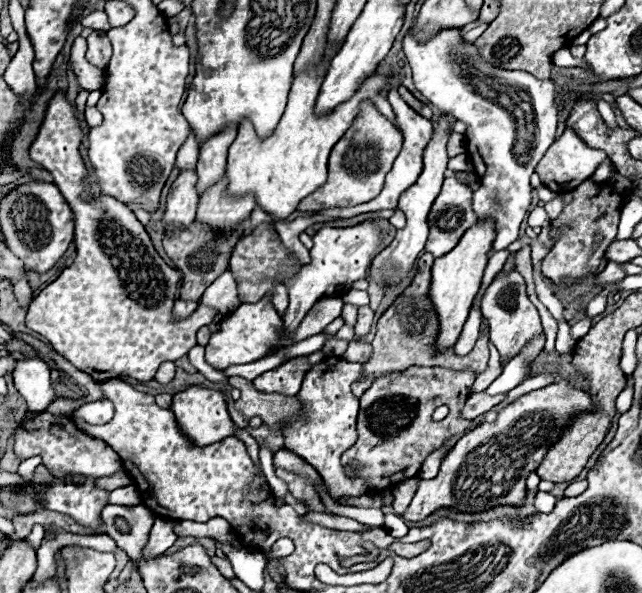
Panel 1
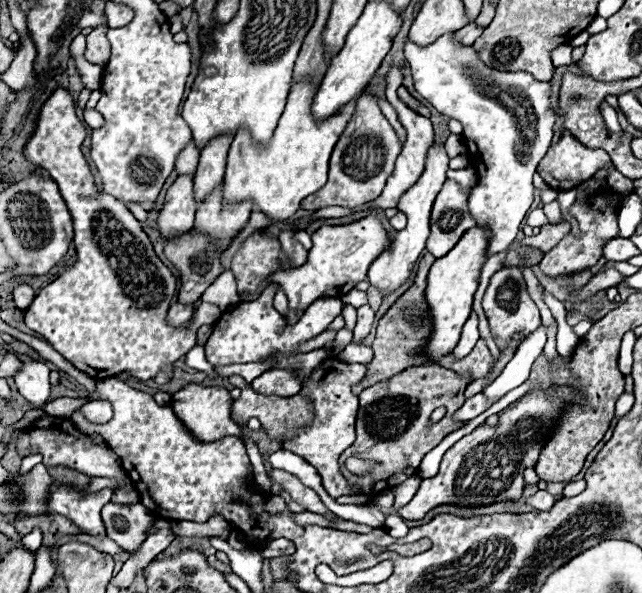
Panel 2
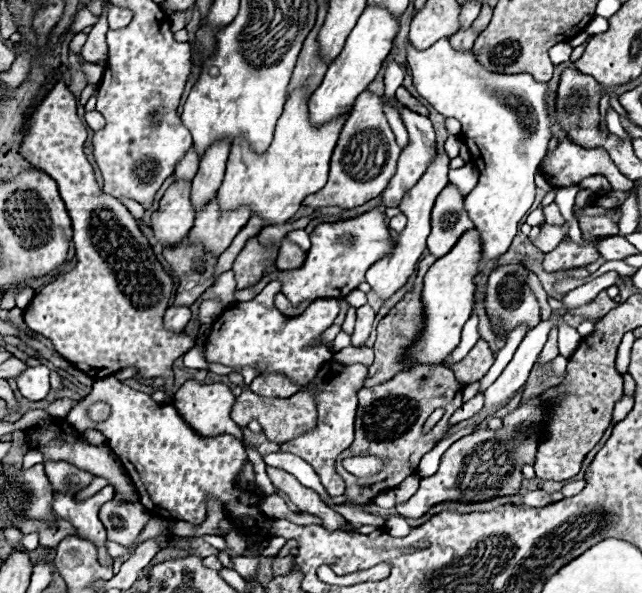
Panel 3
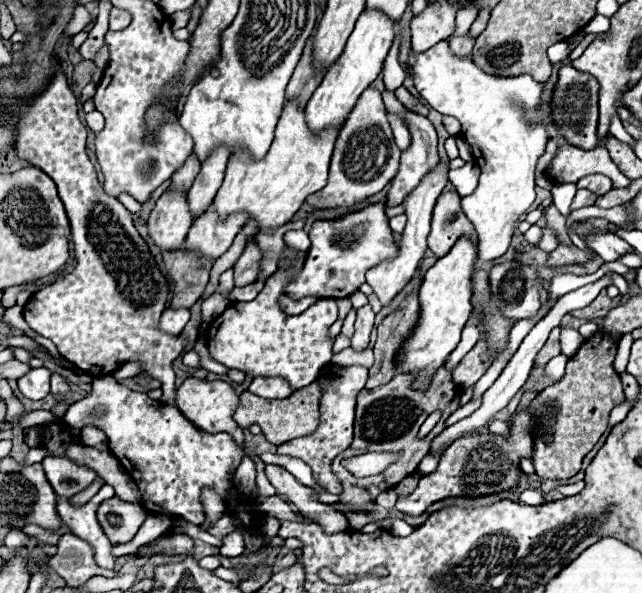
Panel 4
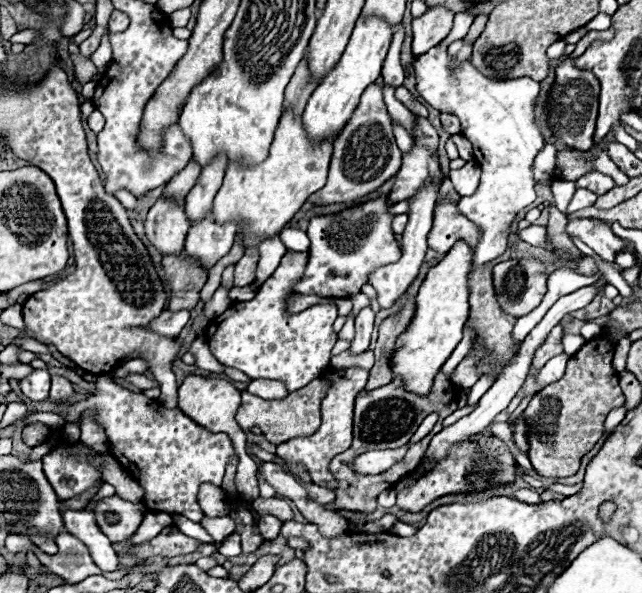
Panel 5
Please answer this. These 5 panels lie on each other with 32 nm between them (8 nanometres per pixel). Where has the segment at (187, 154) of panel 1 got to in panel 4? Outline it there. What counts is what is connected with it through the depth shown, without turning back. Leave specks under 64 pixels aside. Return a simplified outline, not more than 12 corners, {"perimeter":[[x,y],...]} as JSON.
{"perimeter":[[188,162],[172,176],[170,190],[188,192],[200,172],[200,162]]}

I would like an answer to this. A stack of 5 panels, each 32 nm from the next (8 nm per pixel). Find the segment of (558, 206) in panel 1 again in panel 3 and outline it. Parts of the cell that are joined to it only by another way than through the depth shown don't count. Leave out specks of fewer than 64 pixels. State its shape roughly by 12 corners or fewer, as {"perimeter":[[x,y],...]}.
{"perimeter":[[555,202],[543,208],[549,225],[562,226],[565,219]]}

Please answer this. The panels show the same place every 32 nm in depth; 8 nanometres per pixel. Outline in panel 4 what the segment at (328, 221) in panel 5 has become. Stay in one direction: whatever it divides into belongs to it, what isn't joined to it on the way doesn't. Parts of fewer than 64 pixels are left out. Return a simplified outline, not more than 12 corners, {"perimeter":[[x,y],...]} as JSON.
{"perimeter":[[386,204],[316,220],[286,294],[348,298],[398,256]]}

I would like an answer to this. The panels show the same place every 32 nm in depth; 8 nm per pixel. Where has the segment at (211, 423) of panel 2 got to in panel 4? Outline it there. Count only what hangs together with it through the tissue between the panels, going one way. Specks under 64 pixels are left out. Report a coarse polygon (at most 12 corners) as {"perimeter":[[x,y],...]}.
{"perimeter":[[186,378],[176,408],[208,434],[244,450],[232,418],[240,396],[222,380]]}

